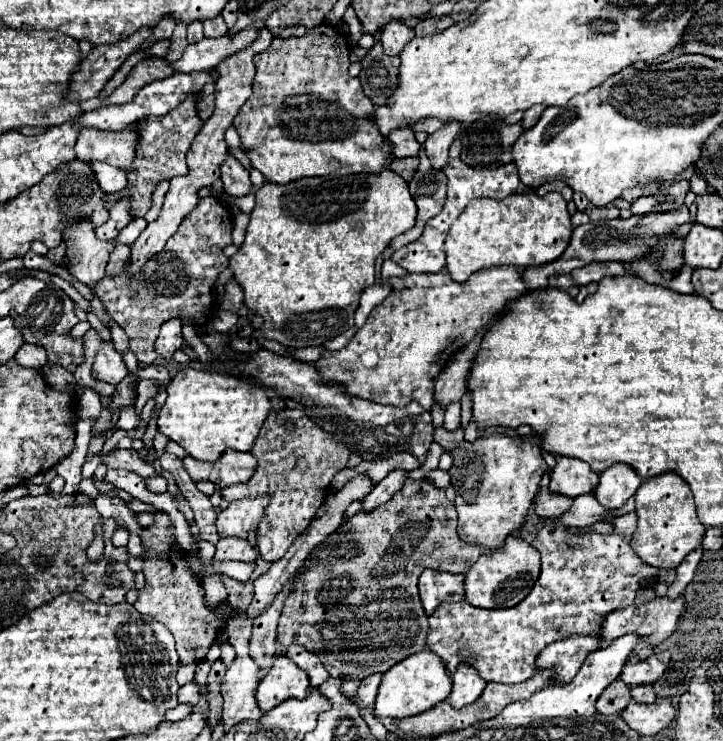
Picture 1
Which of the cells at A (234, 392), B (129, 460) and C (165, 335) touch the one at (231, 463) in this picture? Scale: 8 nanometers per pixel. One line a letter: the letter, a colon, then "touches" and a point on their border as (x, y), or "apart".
A: touches (219, 457)
B: apart
C: apart

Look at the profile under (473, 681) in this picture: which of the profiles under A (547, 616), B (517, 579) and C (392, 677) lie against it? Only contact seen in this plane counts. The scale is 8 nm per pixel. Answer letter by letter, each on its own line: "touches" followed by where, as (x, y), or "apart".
A: touches (471, 666)
B: apart
C: touches (452, 685)

